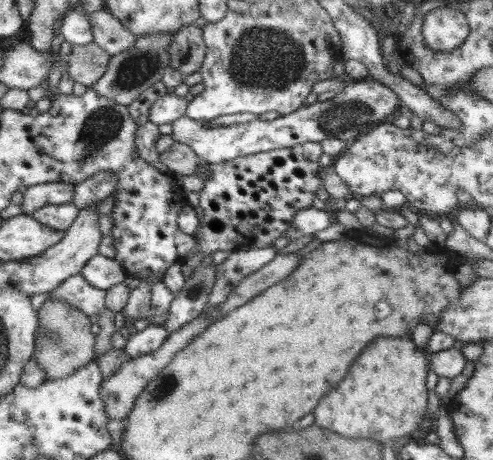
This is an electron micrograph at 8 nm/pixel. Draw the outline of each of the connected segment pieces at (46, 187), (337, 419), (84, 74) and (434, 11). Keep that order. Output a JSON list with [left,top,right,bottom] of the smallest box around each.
[[20,182,74,215],[316,336,426,440],[65,40,111,88],[423,7,469,51]]

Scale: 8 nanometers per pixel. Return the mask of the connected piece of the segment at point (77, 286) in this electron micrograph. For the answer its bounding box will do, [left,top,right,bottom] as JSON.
[48,274,106,316]

